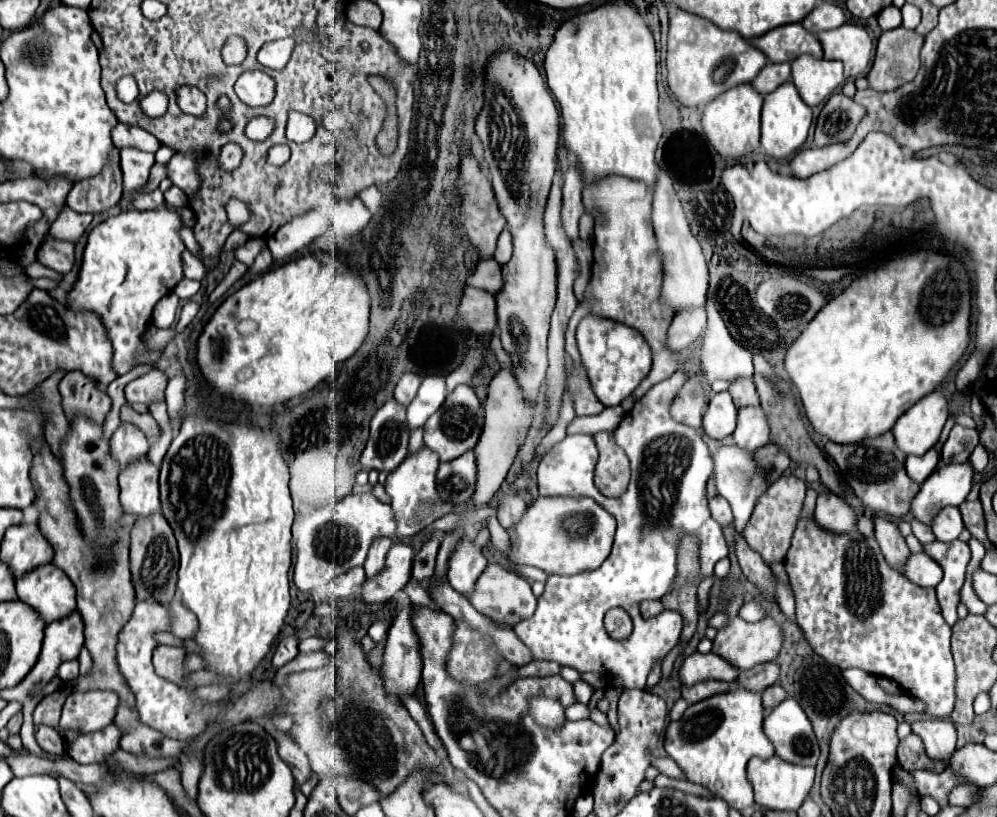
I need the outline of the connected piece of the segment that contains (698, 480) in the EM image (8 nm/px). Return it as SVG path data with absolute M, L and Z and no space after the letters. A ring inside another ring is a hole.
M677 370L667 380L655 384L637 404L631 412L625 414L623 422L615 430L613 438L625 451L631 469L629 488L619 498L603 496L594 485L594 470L598 460L598 450L593 436L586 434L571 434L565 436L561 442L555 444L543 458L537 468L537 482L539 482L539 496L570 496L589 497L597 500L603 508L609 508L609 512L617 520L617 534L615 544L609 554L609 558L593 572L581 572L575 576L549 576L545 584L545 592L541 594L537 602L537 610L529 620L523 620L513 626L519 640L533 652L533 660L549 660L557 662L561 666L571 666L579 672L595 672L595 674L613 674L619 676L623 682L621 686L625 690L629 688L645 688L647 676L655 662L663 660L671 648L679 642L679 634L683 628L683 618L679 612L663 610L657 618L645 620L639 614L639 602L645 599L661 599L673 586L677 578L677 550L685 534L695 534L699 540L699 580L702 581L713 576L713 566L721 558L727 556L727 542L723 538L721 524L717 524L707 508L705 498L705 484L713 470L713 460L709 454L707 444L703 442L699 430L693 430L689 426L677 424L669 416L669 404L673 402L673 396L677 396L679 388L685 384L687 374ZM611 608L623 608L631 620L633 620L633 632L627 640L613 640L605 626L603 618L605 612Z

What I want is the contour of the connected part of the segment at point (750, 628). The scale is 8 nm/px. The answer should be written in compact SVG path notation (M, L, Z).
M733 580L731 582L731 602L725 608L725 614L729 616L729 624L717 630L715 654L733 662L739 670L749 670L761 662L771 662L777 658L777 654L781 652L781 646L783 646L783 630L773 618L763 618L755 624L739 618L739 610L743 606L743 602L745 602L745 586L739 580Z

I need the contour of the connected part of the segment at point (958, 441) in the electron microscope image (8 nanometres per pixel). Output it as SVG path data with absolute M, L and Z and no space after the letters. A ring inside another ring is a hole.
M953 426L947 442L941 450L943 464L965 464L973 452L973 448L979 444L979 432L965 428L965 426Z

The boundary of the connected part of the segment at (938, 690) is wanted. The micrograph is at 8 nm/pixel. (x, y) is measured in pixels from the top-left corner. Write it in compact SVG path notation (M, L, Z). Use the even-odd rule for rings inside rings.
M813 520L797 524L793 546L785 558L791 588L795 592L795 616L803 628L811 648L829 660L829 664L845 668L859 668L873 676L885 676L899 684L899 688L925 704L925 714L931 718L949 718L955 706L955 662L951 654L951 626L945 624L935 588L921 588L911 584L905 576L893 572L881 556L875 538L861 532L853 536L829 536L821 532Z

